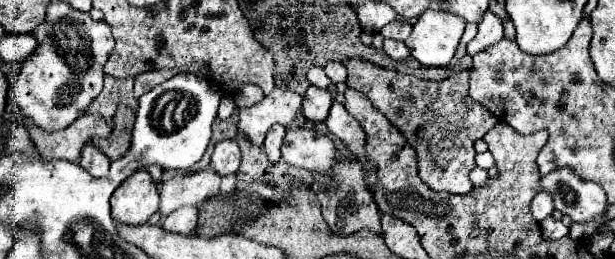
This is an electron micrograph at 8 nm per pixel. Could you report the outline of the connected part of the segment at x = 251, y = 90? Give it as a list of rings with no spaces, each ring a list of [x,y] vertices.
[[[243,85],[237,91],[237,95],[235,95],[235,103],[237,103],[239,109],[243,109],[243,107],[251,107],[251,105],[259,103],[263,97],[265,95],[263,95],[263,91],[259,87],[255,87],[255,85]]]

